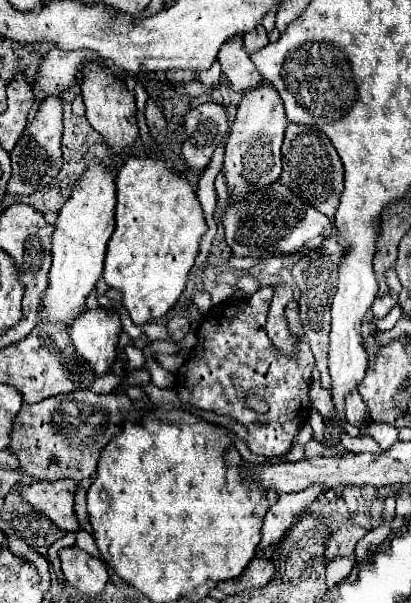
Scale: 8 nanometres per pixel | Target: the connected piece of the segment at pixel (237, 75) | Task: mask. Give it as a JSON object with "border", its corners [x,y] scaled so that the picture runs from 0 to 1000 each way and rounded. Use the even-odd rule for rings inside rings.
{"border":[[[574,61],[574,68],[555,68],[555,75],[545,75],[545,81],[535,85],[530,101],[540,108],[540,121],[564,138],[564,148],[574,154],[594,158],[599,151],[637,138],[637,124],[623,118],[618,104],[589,78],[589,61]]]}

